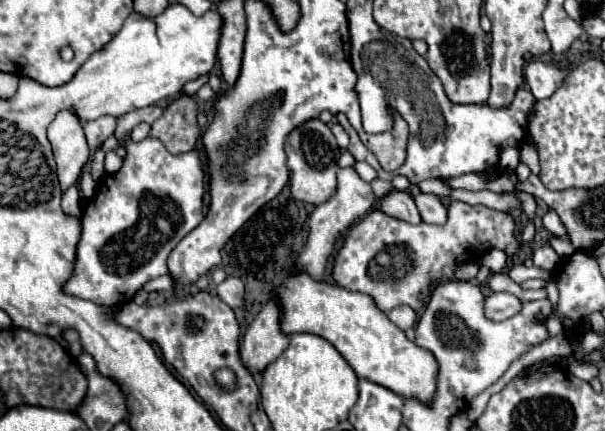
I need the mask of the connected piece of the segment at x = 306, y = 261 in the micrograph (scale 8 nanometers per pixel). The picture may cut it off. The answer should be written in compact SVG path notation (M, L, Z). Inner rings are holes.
M339 168L337 180L339 180L339 184L337 184L335 196L329 202L317 206L313 210L313 214L309 216L309 238L307 238L307 244L305 244L303 252L293 260L293 266L297 270L307 272L313 280L323 280L325 268L327 268L327 260L329 260L329 256L333 252L333 246L335 246L337 238L349 226L353 226L361 216L365 216L365 212L375 202L375 194L373 194L371 186L365 180L361 180L359 174L353 168Z

